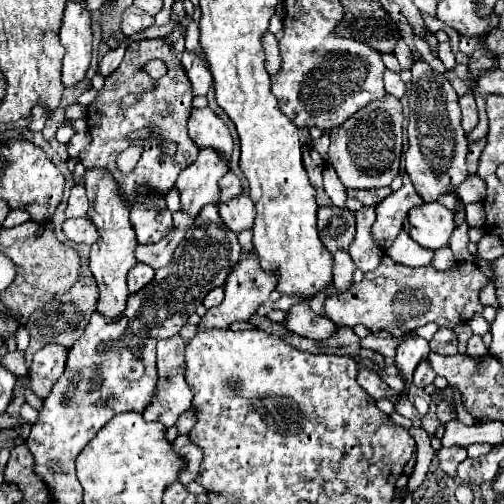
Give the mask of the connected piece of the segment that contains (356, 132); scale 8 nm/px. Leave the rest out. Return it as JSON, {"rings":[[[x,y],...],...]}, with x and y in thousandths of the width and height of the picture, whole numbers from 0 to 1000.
{"rings":[[[760,190],[756,198],[744,198],[740,206],[728,206],[708,222],[708,230],[696,230],[685,238],[685,246],[657,258],[657,290],[653,290],[653,321],[665,333],[673,357],[685,373],[756,373],[772,369],[776,357],[792,345],[792,313],[796,313],[796,290],[800,290],[800,218],[796,202],[780,190]]]}

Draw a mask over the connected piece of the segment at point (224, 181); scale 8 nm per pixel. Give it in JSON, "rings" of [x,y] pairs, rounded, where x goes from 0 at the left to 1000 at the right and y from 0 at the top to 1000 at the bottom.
{"rings":[[[450,341],[450,345],[435,357],[435,373],[438,373],[438,393],[435,393],[435,401],[450,401],[450,397],[458,397],[458,393],[466,393],[466,389],[474,389],[474,385],[482,381],[478,361],[474,361],[474,353],[470,353],[462,341]]]}

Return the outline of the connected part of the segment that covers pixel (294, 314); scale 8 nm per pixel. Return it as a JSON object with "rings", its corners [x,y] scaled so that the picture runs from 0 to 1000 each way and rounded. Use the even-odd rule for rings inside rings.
{"rings":[[[609,599],[581,603],[569,619],[569,631],[558,643],[581,663],[621,675],[645,675],[665,663],[665,643],[653,631],[625,623]]]}

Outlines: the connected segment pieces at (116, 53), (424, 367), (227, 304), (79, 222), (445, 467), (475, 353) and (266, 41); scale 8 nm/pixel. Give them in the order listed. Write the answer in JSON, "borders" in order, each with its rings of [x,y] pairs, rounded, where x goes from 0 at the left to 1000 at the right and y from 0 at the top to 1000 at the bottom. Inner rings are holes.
{"borders":[[[[244,83],[244,91],[236,91],[236,95],[228,95],[228,99],[216,99],[216,103],[204,111],[192,147],[200,147],[200,151],[216,151],[224,139],[232,139],[232,131],[240,127],[244,107],[248,107],[248,87],[252,87],[252,83]]],[[[839,714],[839,718],[827,726],[827,734],[823,734],[819,758],[823,758],[823,766],[827,766],[827,770],[843,770],[847,762],[855,762],[855,758],[863,754],[863,746],[867,746],[867,742],[851,730],[847,714]]],[[[482,504],[474,524],[462,532],[462,548],[450,552],[446,560],[446,591],[435,607],[411,615],[411,623],[399,631],[395,639],[395,655],[411,655],[411,651],[454,651],[462,639],[470,635],[494,635],[498,623],[510,619],[510,611],[534,591],[534,583],[546,575],[546,563],[550,563],[550,552],[530,540],[518,536],[514,528],[514,516],[510,516],[510,504]]],[[[137,433],[125,440],[129,472],[149,484],[185,484],[192,480],[192,452],[173,433]]],[[[895,885],[895,889],[875,889],[867,897],[871,929],[883,937],[883,944],[907,944],[907,925],[927,909],[923,889],[915,885]]],[[[938,667],[938,671],[931,675],[931,683],[927,683],[927,702],[938,706],[938,710],[954,710],[954,706],[966,702],[966,690],[962,690],[954,667]]],[[[526,63],[522,71],[522,95],[526,95],[526,131],[538,151],[546,151],[558,139],[558,111],[554,111],[554,87],[538,63]]]]}

